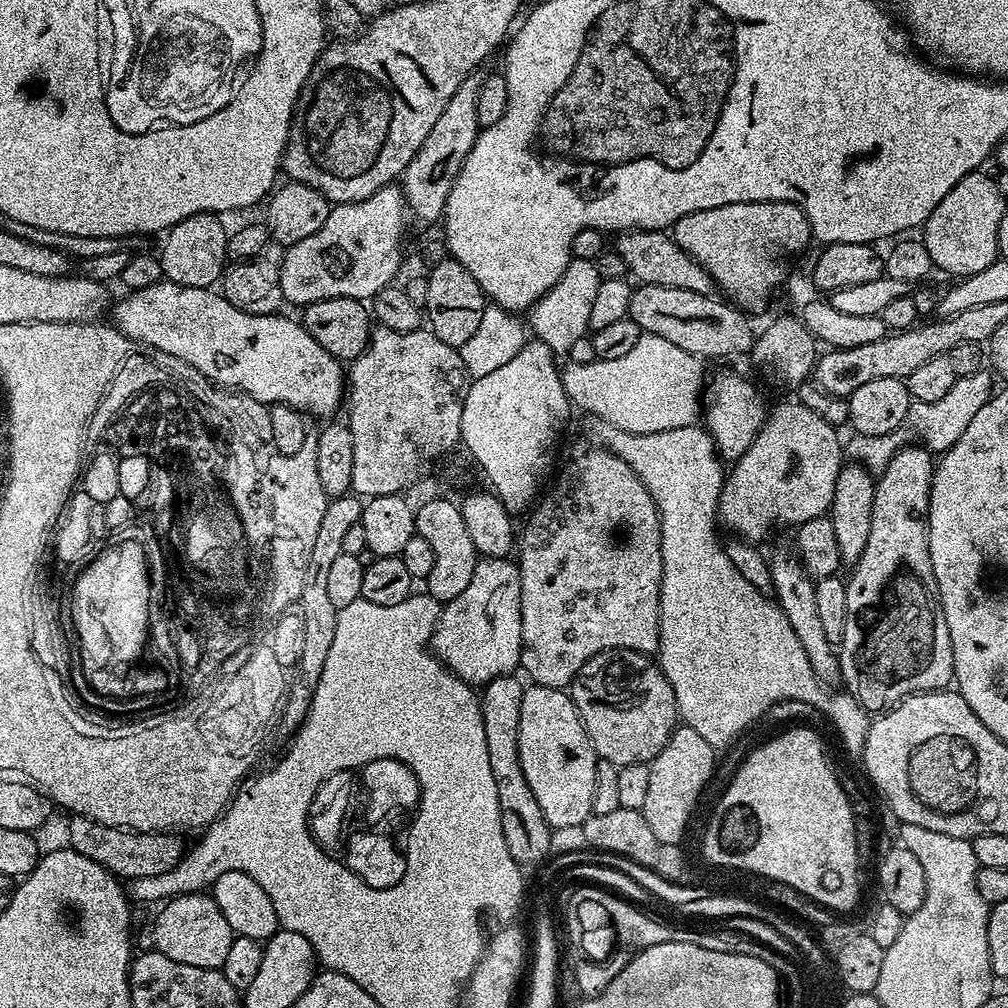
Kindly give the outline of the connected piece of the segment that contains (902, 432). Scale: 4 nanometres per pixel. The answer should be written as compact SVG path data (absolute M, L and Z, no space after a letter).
M984 370L976 373L966 374L965 376L957 376L954 386L950 386L950 390L944 397L938 398L938 402L918 402L912 400L908 405L908 413L903 424L899 428L895 428L890 434L882 434L881 436L862 436L853 435L853 440L846 444L846 452L848 452L853 461L861 464L863 468L867 468L873 474L879 474L886 470L886 466L892 461L895 452L900 451L909 442L917 436L917 441L922 442L923 447L927 448L933 454L943 454L947 452L950 446L954 446L954 442L958 442L958 438L962 438L962 433L966 431L966 426L970 426L974 414L978 414L978 410L982 410L982 406L986 406L986 402L994 395L994 387L992 388L993 377L987 376Z

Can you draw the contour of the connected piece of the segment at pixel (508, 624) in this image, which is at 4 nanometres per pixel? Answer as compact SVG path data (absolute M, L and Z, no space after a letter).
M508 558L477 559L470 586L466 586L458 598L443 605L440 619L436 621L436 631L432 633L430 648L447 668L452 669L453 674L473 686L483 686L499 676L513 675L520 668L522 654L519 567Z

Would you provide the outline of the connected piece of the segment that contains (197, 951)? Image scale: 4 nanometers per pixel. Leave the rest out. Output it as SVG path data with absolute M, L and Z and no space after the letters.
M191 892L185 896L176 896L160 910L152 924L155 951L166 954L166 958L174 958L174 962L186 962L186 966L223 969L234 934L230 930L230 922L226 922L226 917L222 910L218 910L211 895Z

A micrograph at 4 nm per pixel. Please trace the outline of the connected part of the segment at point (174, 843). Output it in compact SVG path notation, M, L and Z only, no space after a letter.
M73 815L68 821L70 826L70 846L78 854L98 862L117 878L125 881L138 878L150 878L154 874L166 874L178 866L186 854L186 844L179 840L179 835L172 832L134 832L127 828L111 828L99 824L89 816Z

